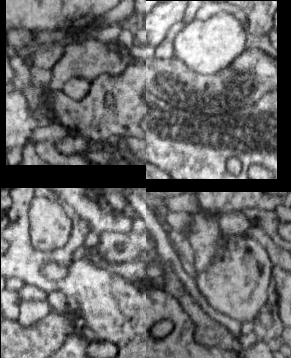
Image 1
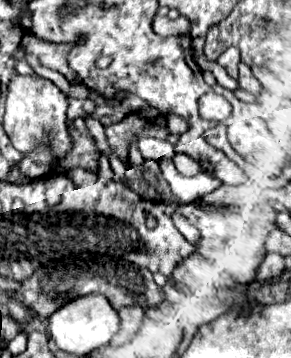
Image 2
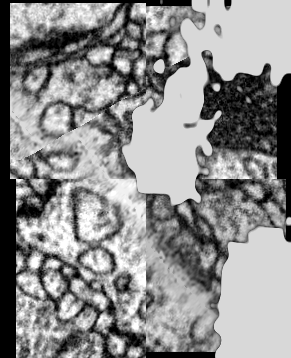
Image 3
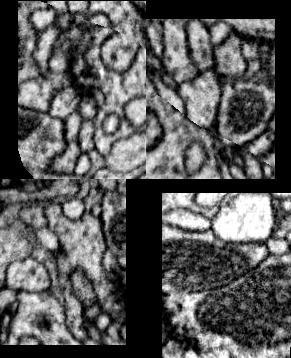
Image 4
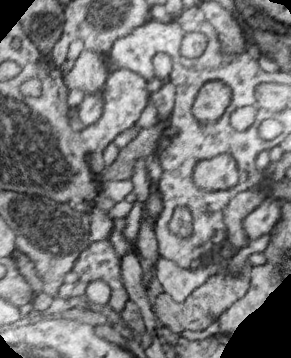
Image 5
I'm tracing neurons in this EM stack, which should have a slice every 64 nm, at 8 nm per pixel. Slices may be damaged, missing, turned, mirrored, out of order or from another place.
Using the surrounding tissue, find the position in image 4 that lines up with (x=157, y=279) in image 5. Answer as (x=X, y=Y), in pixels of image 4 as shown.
(x=36, y=263)

